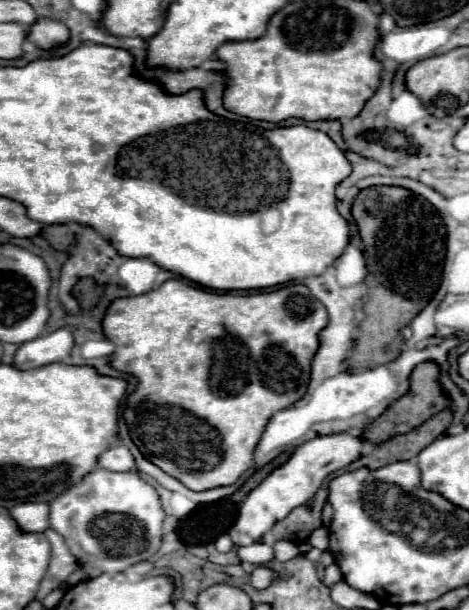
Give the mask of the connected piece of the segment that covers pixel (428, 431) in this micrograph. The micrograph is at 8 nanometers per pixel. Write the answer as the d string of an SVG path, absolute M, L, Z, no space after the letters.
M448 410L432 416L430 420L426 420L422 426L414 428L408 434L400 434L390 438L388 442L374 446L370 450L368 456L358 458L356 462L352 462L346 470L358 470L358 468L368 468L368 470L378 470L386 464L392 462L402 462L402 460L410 460L414 458L420 450L424 450L434 438L444 436L444 430L448 428L452 416Z

